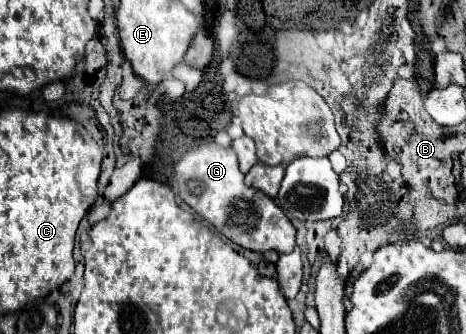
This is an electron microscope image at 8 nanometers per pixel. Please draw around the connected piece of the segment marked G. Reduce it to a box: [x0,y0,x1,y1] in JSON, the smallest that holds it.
[175,143,295,253]

